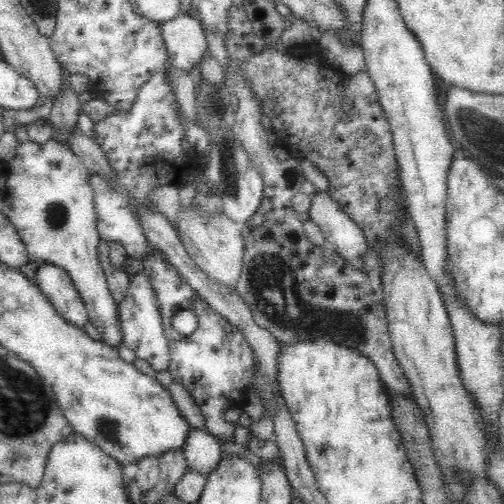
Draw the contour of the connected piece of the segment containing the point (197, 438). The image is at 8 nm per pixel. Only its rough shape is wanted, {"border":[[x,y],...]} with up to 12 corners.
{"border":[[190,428],[182,450],[205,477],[224,454],[218,438]]}

